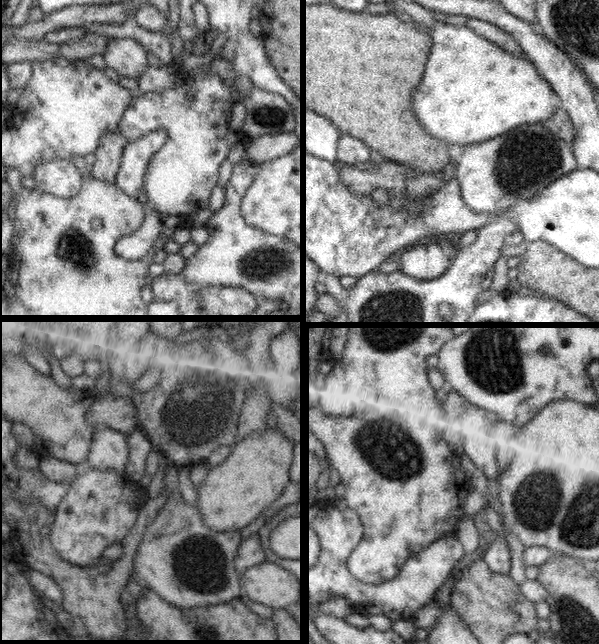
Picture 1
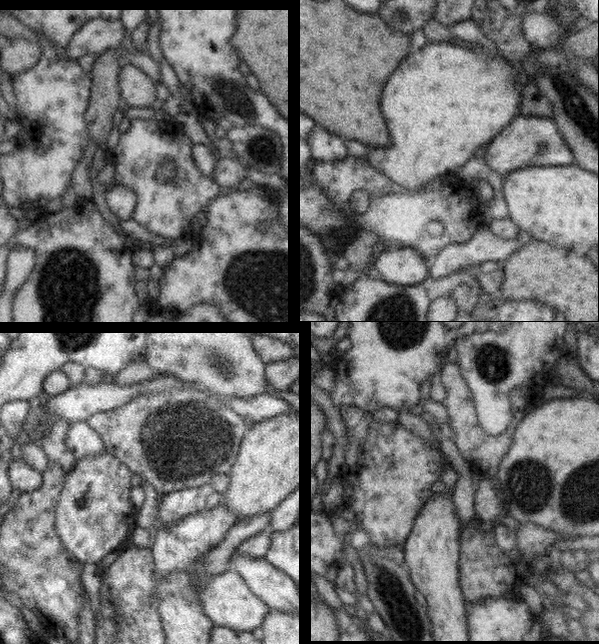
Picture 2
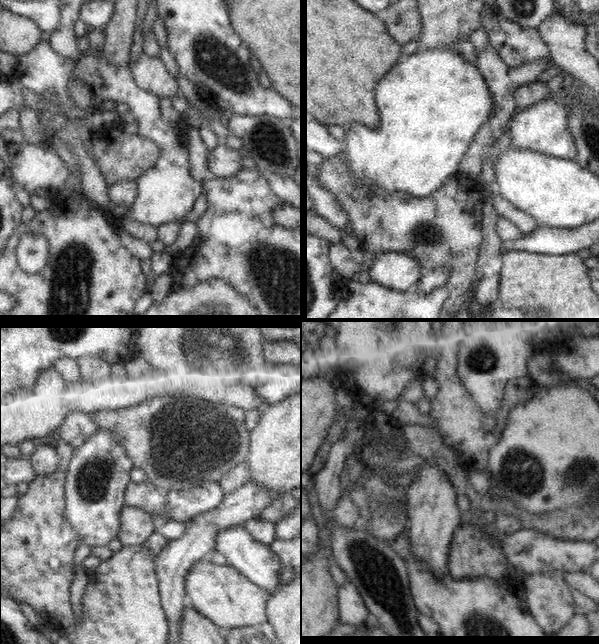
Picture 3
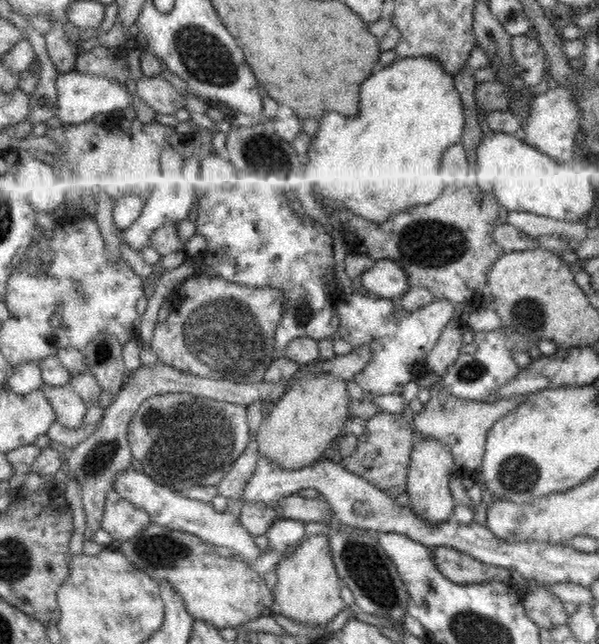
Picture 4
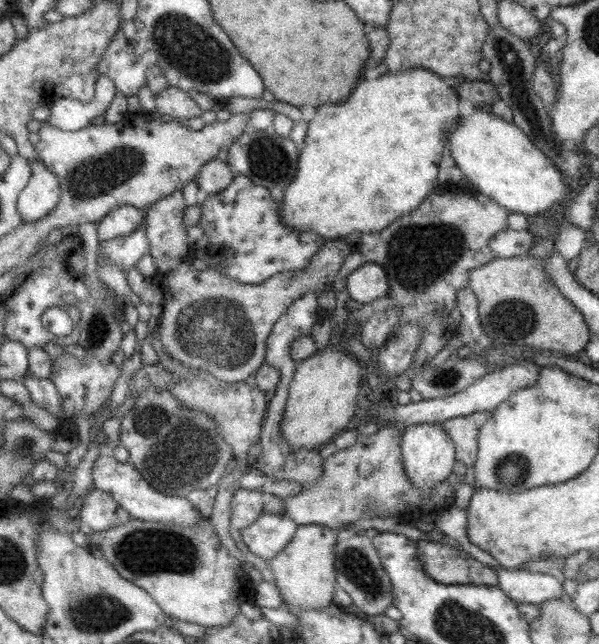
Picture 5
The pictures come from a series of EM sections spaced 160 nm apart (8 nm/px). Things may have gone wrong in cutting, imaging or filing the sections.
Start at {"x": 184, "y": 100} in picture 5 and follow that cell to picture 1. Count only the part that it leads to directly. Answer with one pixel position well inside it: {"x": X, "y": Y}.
{"x": 124, "y": 57}

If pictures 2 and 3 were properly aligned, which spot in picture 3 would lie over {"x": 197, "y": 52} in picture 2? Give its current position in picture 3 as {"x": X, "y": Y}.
{"x": 205, "y": 36}

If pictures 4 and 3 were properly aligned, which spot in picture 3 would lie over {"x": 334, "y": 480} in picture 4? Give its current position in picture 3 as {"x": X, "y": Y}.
{"x": 335, "y": 471}

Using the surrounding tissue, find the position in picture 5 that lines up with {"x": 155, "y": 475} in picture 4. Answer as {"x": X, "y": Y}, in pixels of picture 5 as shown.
{"x": 149, "y": 475}

